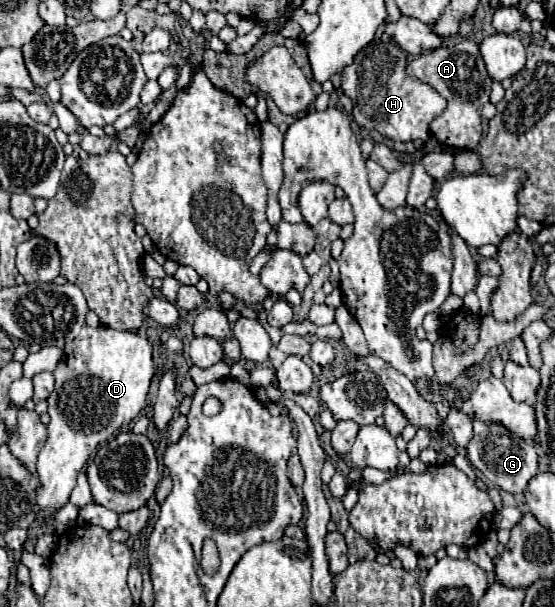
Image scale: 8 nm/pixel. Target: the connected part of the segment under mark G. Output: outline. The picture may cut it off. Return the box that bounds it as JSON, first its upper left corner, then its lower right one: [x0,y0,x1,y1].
[467,419,537,493]

